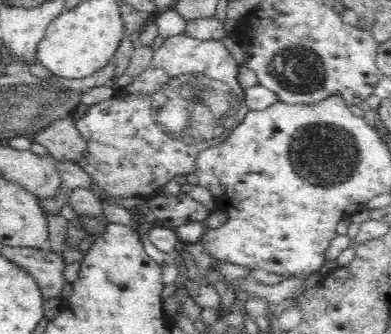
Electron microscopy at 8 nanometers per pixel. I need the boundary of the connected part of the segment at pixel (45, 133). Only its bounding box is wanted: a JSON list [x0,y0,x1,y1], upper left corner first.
[31,117,87,164]

